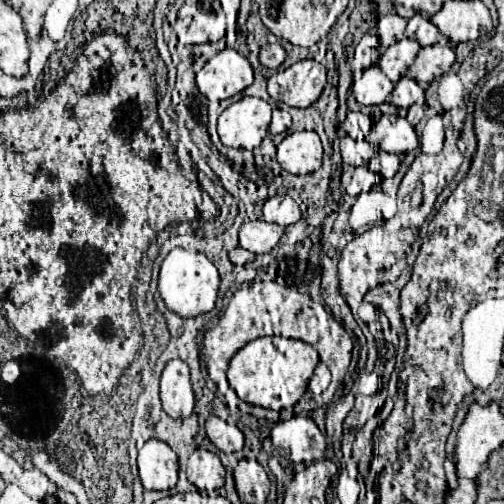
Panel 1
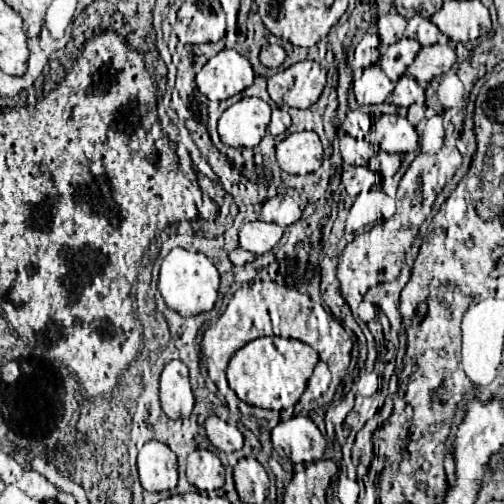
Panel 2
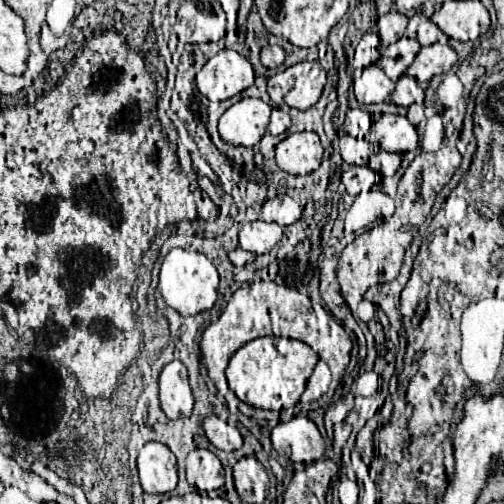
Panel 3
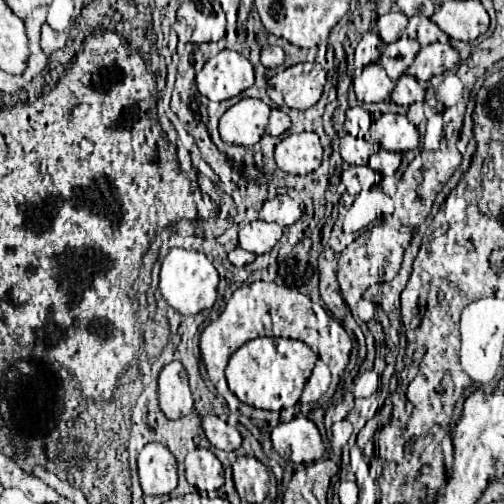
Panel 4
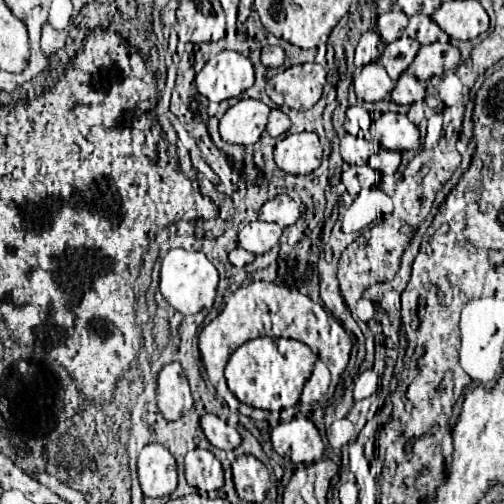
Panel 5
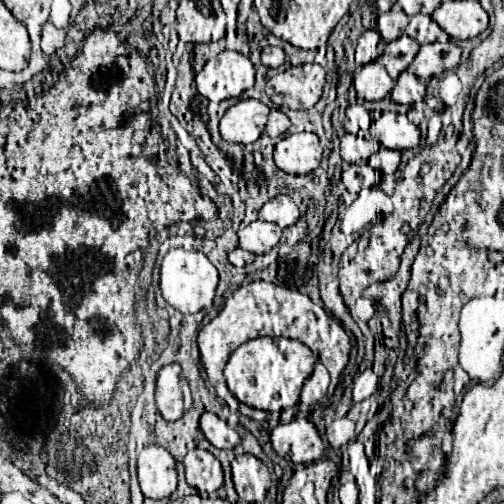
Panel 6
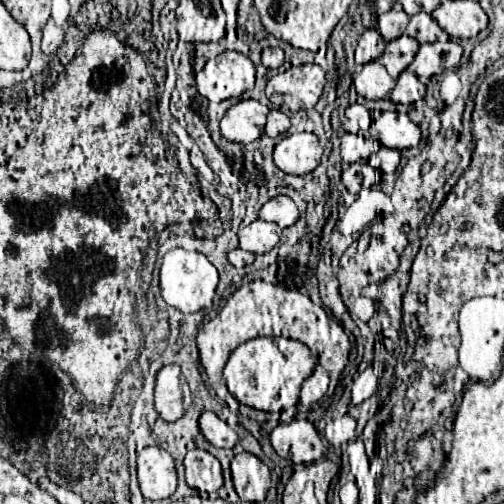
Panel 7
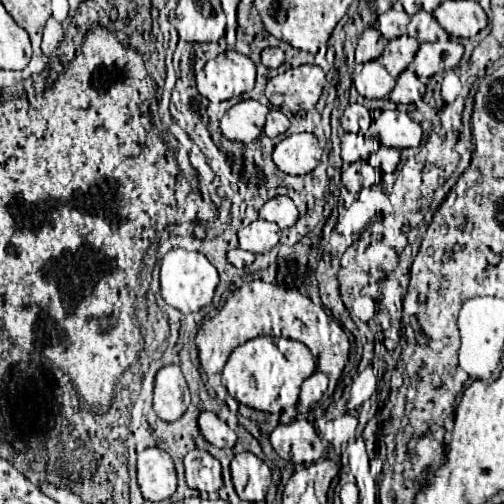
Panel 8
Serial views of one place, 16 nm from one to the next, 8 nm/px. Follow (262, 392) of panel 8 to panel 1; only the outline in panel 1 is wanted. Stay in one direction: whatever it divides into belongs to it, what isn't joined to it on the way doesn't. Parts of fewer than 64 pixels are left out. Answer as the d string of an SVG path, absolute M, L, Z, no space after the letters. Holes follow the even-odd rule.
M280 336L256 338L248 342L244 348L240 348L230 360L228 382L230 388L238 394L238 398L252 406L268 410L292 408L306 392L308 380L316 364L318 364L318 352L302 340L280 338Z

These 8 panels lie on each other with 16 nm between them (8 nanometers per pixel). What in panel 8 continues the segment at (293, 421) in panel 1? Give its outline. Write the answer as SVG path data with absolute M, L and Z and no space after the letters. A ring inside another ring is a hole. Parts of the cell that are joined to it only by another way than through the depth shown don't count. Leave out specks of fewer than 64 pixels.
M294 420L292 424L278 424L270 434L270 443L278 456L294 464L316 462L324 454L324 446L314 426L308 420Z

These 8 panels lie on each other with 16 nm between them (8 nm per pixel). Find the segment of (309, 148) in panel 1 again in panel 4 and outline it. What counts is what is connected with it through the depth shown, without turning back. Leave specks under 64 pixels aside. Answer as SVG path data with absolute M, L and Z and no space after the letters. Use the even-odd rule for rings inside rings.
M290 134L276 144L274 158L280 170L288 174L310 174L322 162L322 146L318 134Z

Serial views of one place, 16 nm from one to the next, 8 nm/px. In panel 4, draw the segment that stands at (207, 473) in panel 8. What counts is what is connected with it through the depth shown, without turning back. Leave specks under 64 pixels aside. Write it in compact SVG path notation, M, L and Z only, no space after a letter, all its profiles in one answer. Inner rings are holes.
M196 448L186 456L186 480L204 496L214 496L224 484L224 470L220 460L210 452Z

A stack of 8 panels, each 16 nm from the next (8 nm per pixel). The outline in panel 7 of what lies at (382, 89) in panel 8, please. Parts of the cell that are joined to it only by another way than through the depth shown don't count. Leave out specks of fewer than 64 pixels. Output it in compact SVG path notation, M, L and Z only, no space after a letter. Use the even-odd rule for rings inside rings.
M376 60L364 64L362 70L358 74L354 74L356 92L368 100L386 98L392 92L394 84L396 84L396 80L392 76L388 76L386 68Z

